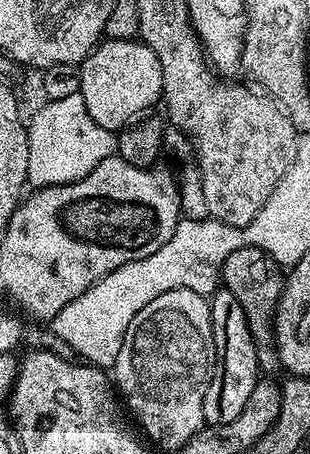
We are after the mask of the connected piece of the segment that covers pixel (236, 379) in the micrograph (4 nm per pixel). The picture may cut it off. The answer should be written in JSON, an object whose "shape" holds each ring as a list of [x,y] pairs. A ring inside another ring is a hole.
{"shape":[[[224,287],[208,298],[211,327],[214,329],[215,351],[217,362],[214,363],[214,377],[207,387],[203,399],[203,421],[205,425],[231,423],[243,411],[247,399],[251,399],[251,391],[255,391],[259,374],[257,374],[257,353],[259,346],[253,342],[253,336],[247,323],[247,315],[243,315],[243,307],[239,307],[239,299],[231,295]]]}

